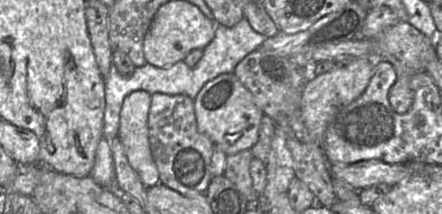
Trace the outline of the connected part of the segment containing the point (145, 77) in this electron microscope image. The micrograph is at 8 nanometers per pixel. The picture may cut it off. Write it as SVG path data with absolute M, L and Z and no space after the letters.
M242 18L236 25L226 27L217 25L214 38L204 48L203 56L193 68L190 68L184 60L171 66L159 68L150 63L142 67L136 67L130 77L121 75L114 64L105 79L105 111L103 136L109 141L119 135L120 113L125 97L133 91L143 90L151 95L163 93L168 95L186 95L193 100L199 91L210 80L225 73L234 73L236 66L252 51L261 47L267 39L256 32L246 18Z

